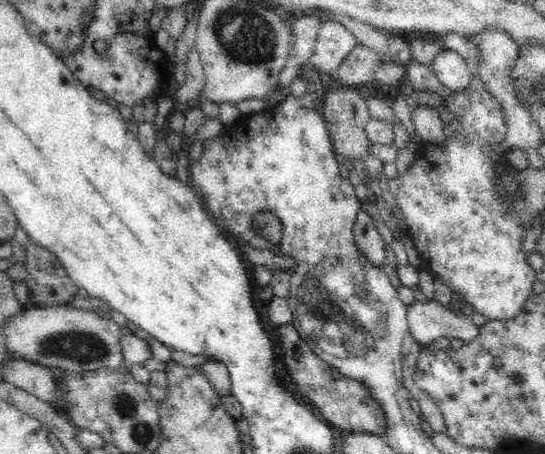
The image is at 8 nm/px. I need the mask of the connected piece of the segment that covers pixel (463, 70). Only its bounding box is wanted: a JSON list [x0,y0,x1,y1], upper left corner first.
[429,50,474,93]

